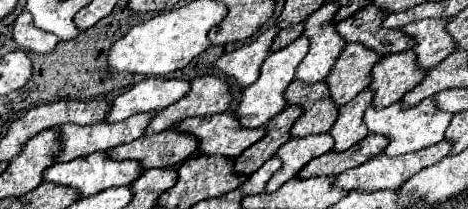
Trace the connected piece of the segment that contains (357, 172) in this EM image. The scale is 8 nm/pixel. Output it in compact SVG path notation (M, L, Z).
M440 141L438 145L432 145L432 147L426 147L418 153L410 153L410 155L402 155L402 157L386 157L386 155L380 153L378 157L372 157L366 163L340 173L334 181L334 185L338 185L344 191L366 191L366 193L368 191L378 191L378 189L398 189L406 179L410 179L412 175L416 175L424 167L430 167L430 165L438 163L448 153L450 153L450 143L448 141Z

